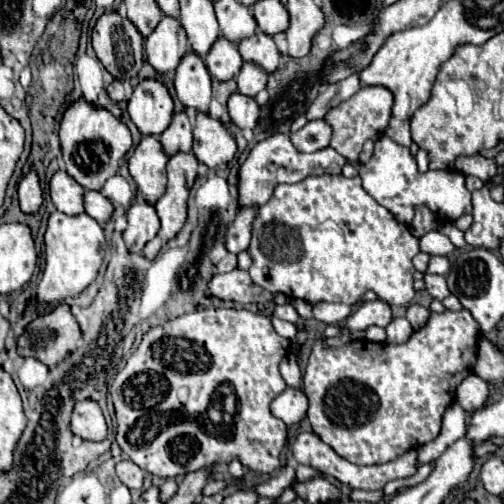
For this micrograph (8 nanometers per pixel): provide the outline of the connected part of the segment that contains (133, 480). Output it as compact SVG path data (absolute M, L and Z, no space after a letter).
M128 458L120 460L116 464L116 474L128 488L142 488L144 470L140 466L136 466L132 460L128 460Z

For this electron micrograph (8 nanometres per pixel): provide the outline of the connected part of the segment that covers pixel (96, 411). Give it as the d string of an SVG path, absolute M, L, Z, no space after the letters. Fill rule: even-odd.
M94 400L76 402L70 418L70 430L84 440L94 440L94 442L104 440L106 420L100 412L100 406Z

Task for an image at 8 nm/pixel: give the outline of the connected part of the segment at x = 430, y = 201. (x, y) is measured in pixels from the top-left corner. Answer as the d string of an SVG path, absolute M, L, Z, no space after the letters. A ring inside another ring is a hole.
M380 136L374 146L374 156L368 164L358 166L364 190L382 206L386 206L396 220L402 224L410 224L414 218L414 206L426 204L438 220L456 220L464 212L472 210L470 192L464 186L464 174L446 172L446 170L428 170L424 174L418 172L416 160L408 148L392 142L386 136Z

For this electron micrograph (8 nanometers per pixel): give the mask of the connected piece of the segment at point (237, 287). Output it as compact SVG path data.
M232 270L228 274L216 274L208 282L208 290L212 298L224 302L270 302L272 292L252 284L248 272Z

